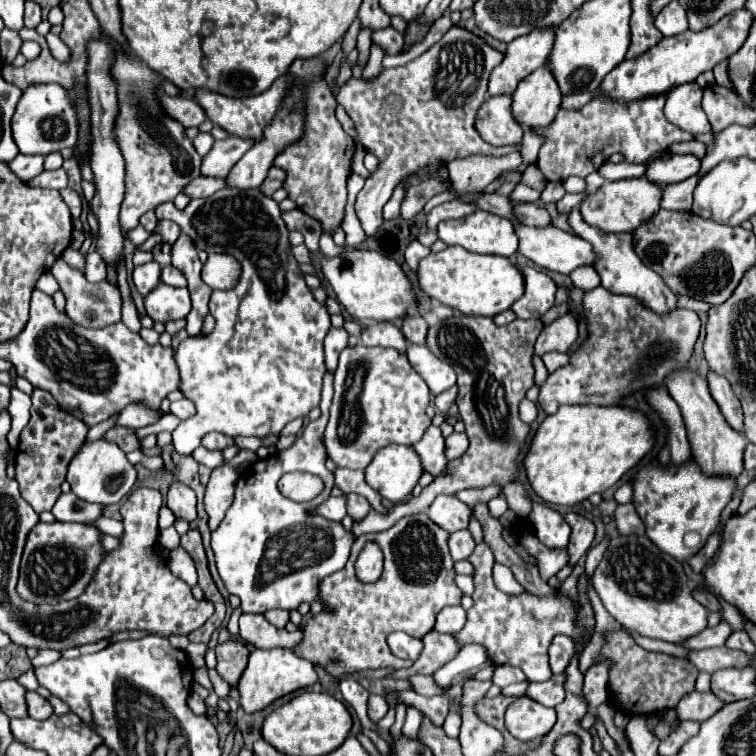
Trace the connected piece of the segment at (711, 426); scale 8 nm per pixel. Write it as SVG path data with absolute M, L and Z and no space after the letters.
M682 368L666 378L666 386L670 396L676 400L680 406L686 430L688 430L688 440L692 446L692 458L700 466L700 470L706 476L728 476L728 478L738 478L744 470L744 460L742 452L746 448L746 438L728 428L728 422L724 420L720 408L714 404L714 398L710 396L708 384L704 378L698 374L688 372L688 368Z

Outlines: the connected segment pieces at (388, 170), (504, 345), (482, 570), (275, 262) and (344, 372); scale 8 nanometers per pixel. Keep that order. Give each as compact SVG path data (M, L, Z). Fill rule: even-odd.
M454 24L442 40L406 66L382 70L378 78L366 82L362 78L350 78L340 88L336 100L354 120L356 142L378 158L378 168L366 178L364 188L356 196L356 214L366 236L374 236L380 230L384 204L402 178L420 166L476 154L504 156L522 148L522 144L490 146L474 128L476 112L486 96L488 76L502 58L504 54L480 36Z
M452 316L436 326L430 326L430 352L448 362L458 374L456 404L466 426L470 446L460 458L450 462L448 472L444 476L436 476L420 496L394 504L392 508L386 508L384 514L372 508L364 520L354 522L352 532L356 536L388 530L408 514L426 512L428 504L432 504L432 500L440 494L456 494L464 488L484 488L490 484L506 486L520 480L522 458L530 448L530 426L520 420L518 404L526 396L526 390L534 386L532 354L540 330L540 320L514 320L512 324L496 326L492 318L484 316Z
M484 542L476 545L470 556L470 562L476 568L474 574L474 606L468 610L466 626L454 634L460 644L484 644L488 650L488 658L494 664L510 664L522 668L528 682L542 682L552 676L548 668L548 646L550 638L556 634L568 634L578 640L578 644L588 642L588 636L582 626L576 624L576 616L580 614L580 602L570 600L566 594L558 590L552 596L532 596L530 592L522 592L518 596L510 596L496 588L492 577L495 563L490 547Z
M222 188L210 198L196 198L184 210L178 210L172 202L160 204L156 210L158 220L172 220L180 224L182 232L192 238L196 248L204 252L224 252L232 254L242 264L240 282L230 292L218 292L210 298L210 314L216 320L214 330L208 336L196 338L190 356L190 338L186 338L174 358L180 368L180 390L196 404L196 414L184 420L174 432L174 450L178 454L192 454L204 434L220 432L230 438L268 438L280 434L282 428L298 418L306 416L312 408L320 404L322 378L326 374L322 342L330 330L328 310L316 302L298 262L290 250L288 228L282 220L278 204L256 190Z
M362 344L354 348L344 348L340 354L338 370L334 372L334 400L330 406L330 420L326 426L324 444L328 456L342 468L364 470L376 452L390 444L416 444L424 430L430 426L426 408L430 402L430 392L418 372L408 364L408 358L392 348L366 348Z

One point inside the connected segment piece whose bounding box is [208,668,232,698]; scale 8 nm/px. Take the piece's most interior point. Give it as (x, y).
(220, 685)

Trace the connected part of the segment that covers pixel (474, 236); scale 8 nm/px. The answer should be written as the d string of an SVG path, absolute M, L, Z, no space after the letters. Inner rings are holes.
M476 210L462 220L446 220L438 224L438 238L448 246L458 244L478 254L514 256L518 250L518 236L508 218Z

